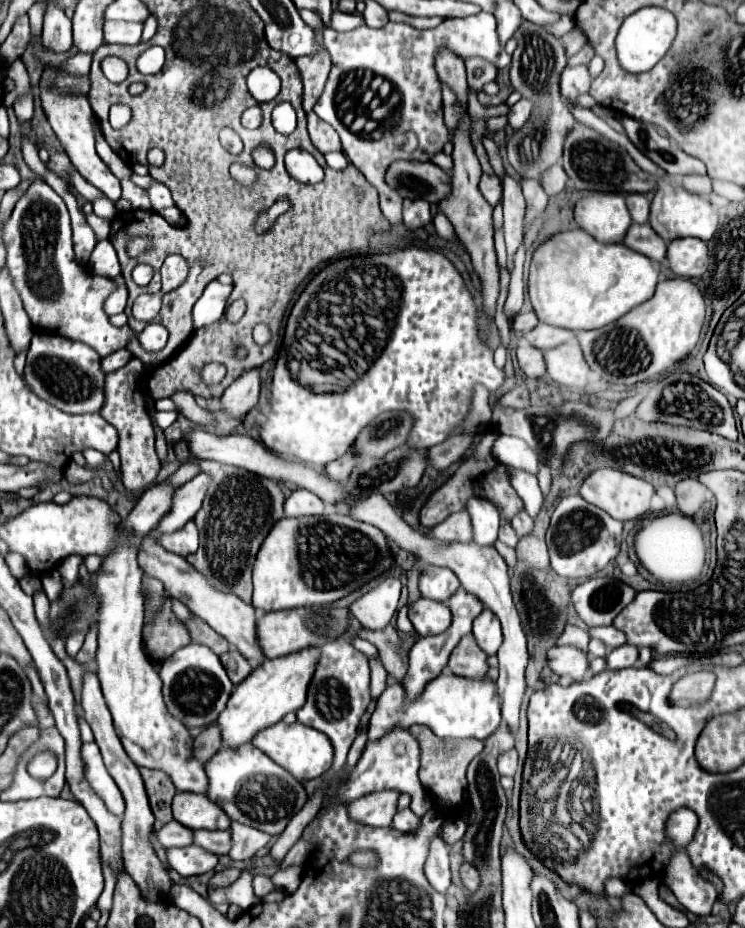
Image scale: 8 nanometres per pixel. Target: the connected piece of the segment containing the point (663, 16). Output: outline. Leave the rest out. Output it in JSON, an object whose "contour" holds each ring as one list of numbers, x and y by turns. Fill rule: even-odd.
{"contour":[[647,6,647,8,633,12,619,28,619,34,615,40,619,64,623,66,623,70,633,72,633,74,649,72,659,60,663,60,663,56,667,54,667,50,671,48,671,44,675,40,675,34,677,34,677,20,667,10],[625,24,629,24,629,28]]}

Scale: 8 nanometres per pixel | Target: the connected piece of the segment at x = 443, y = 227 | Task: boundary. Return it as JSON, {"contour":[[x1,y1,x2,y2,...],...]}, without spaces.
{"contour":[[439,212,435,218,433,218,433,224,435,224,435,230,439,236,447,238,447,240,455,240,455,230,451,226,451,222,447,220,447,216,443,212]]}

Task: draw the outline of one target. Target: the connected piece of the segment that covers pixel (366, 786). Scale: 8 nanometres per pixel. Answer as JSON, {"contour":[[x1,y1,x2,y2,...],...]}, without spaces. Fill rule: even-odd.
{"contour":[[395,728,391,732,387,732,381,740,377,742,369,742,357,762,357,766,351,770,349,778,345,782,341,782,341,786,335,792,335,798,339,802,351,802,357,800,365,794,377,792,377,790,397,790,397,792,407,792,411,796,411,810,417,816,425,816,433,804,429,794,421,788,419,778,417,778,417,770,419,770,419,744,417,740,407,734,407,730,403,728]]}

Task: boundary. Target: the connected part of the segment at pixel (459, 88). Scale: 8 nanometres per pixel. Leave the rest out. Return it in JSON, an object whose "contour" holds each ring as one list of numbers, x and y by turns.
{"contour":[[439,50,435,58,435,70,447,86,451,86,463,106,467,106,467,80,465,80,465,64,451,50]]}

